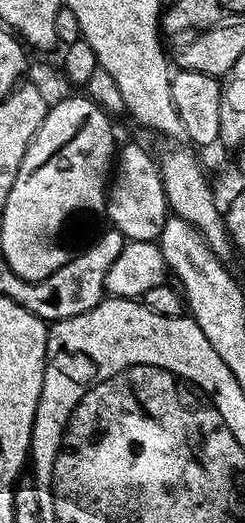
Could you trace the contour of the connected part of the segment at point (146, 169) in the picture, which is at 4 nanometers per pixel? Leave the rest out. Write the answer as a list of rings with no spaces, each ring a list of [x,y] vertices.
[[[138,144],[121,145],[114,164],[114,171],[105,203],[109,222],[129,241],[153,242],[159,239],[161,229],[168,217],[166,196],[163,190],[159,165]]]

